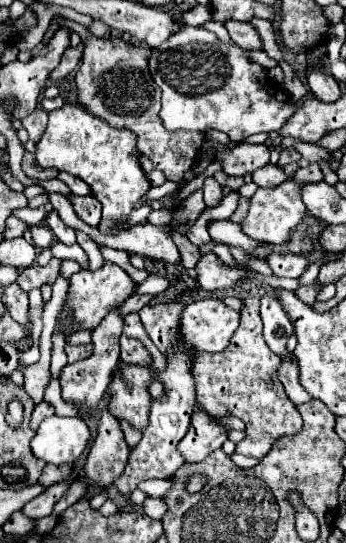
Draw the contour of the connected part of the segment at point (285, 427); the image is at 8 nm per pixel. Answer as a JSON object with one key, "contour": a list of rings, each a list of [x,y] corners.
{"contour":[[[246,298],[240,314],[240,328],[226,350],[218,354],[198,354],[198,358],[194,358],[192,374],[196,382],[196,402],[210,416],[240,418],[246,424],[246,436],[236,444],[236,454],[262,460],[278,438],[300,432],[303,421],[296,406],[286,398],[284,386],[278,380],[278,366],[282,358],[278,358],[278,354],[274,354],[264,342],[260,298]]]}

